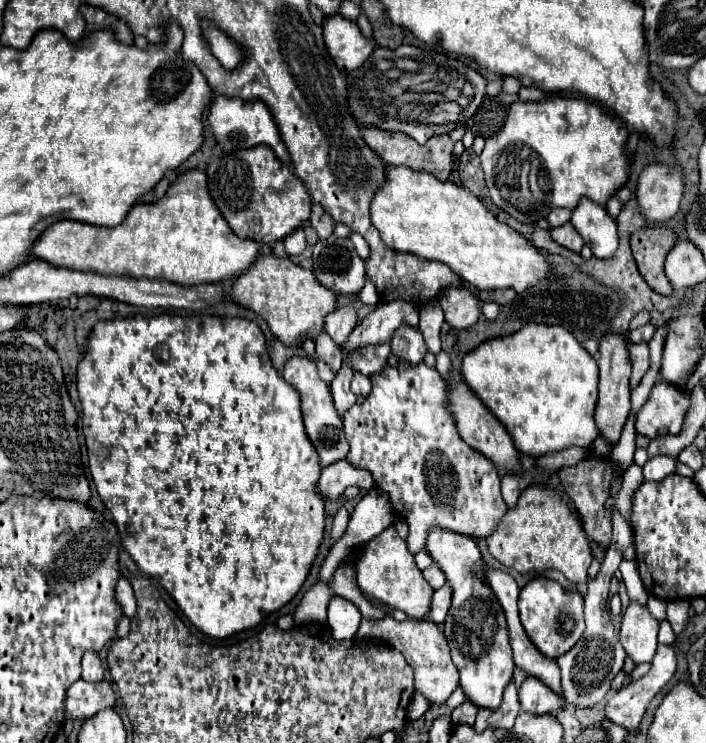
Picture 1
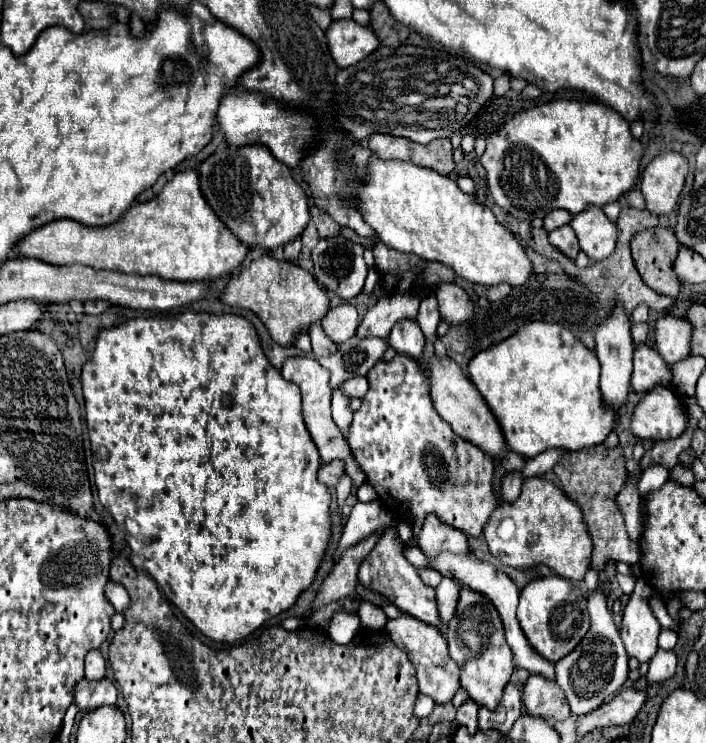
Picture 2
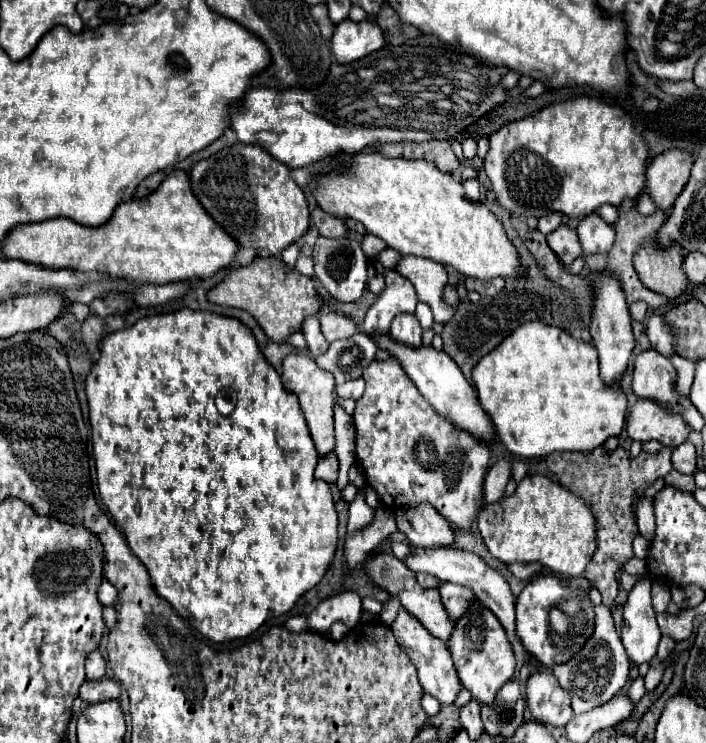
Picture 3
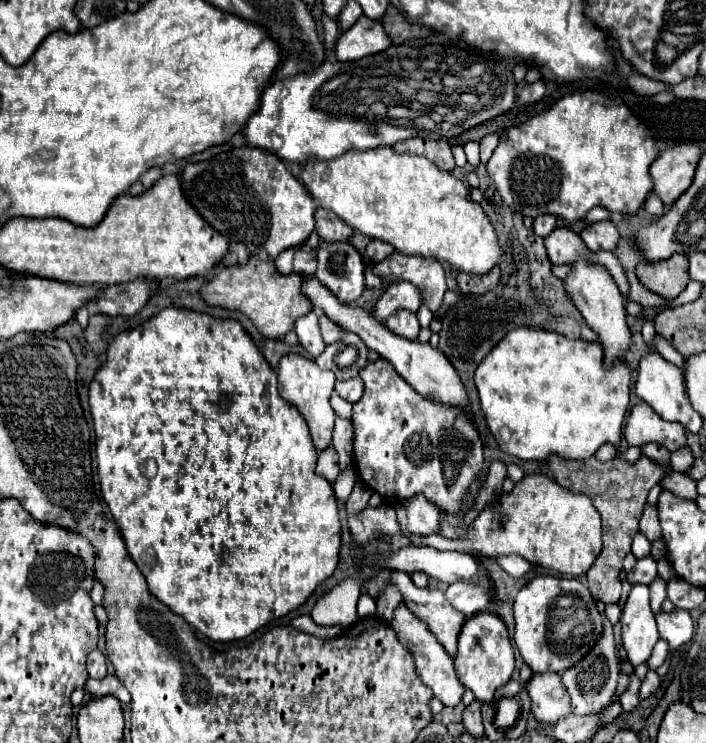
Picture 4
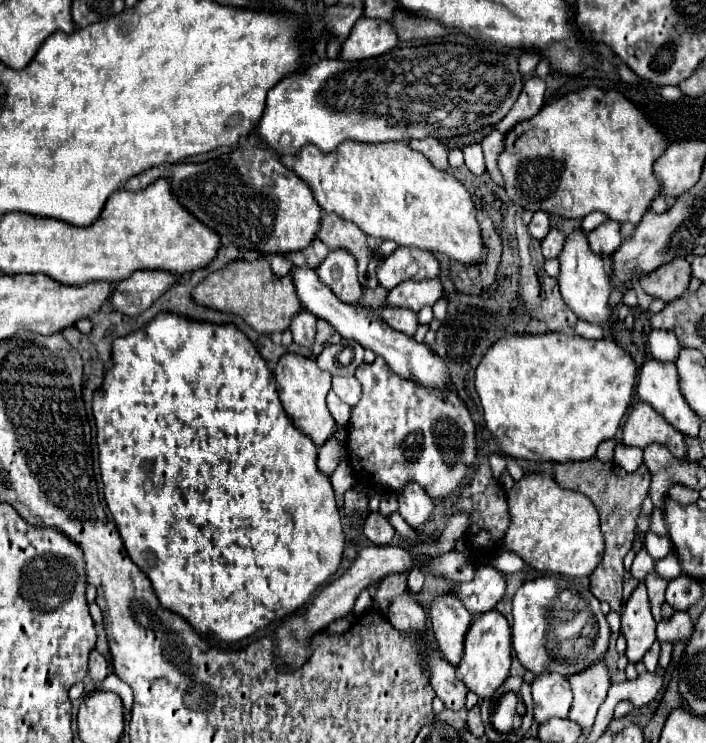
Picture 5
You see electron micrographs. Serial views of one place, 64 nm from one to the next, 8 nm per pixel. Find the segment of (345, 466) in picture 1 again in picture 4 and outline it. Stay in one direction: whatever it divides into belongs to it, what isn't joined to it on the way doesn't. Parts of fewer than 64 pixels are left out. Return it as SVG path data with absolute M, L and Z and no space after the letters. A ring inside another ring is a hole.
M332 446L324 448L318 456L318 466L316 466L316 472L320 476L324 476L328 482L334 482L336 476L338 476L338 454Z

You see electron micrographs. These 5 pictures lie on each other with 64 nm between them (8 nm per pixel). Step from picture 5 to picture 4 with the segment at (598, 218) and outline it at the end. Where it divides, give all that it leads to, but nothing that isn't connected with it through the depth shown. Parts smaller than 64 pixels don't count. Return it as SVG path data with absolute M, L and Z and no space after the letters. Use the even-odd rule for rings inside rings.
M592 208L592 210L586 214L584 222L586 222L586 226L588 226L588 224L602 222L602 220L608 220L608 218L610 218L610 212L608 212L606 208Z

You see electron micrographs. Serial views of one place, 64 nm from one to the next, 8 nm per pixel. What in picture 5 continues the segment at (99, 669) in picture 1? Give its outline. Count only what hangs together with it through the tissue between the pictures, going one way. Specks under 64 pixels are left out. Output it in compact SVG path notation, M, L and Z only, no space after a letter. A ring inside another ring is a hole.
M98 650L90 652L90 670L88 672L90 672L90 678L96 684L100 684L108 676L108 662L106 662L106 658Z

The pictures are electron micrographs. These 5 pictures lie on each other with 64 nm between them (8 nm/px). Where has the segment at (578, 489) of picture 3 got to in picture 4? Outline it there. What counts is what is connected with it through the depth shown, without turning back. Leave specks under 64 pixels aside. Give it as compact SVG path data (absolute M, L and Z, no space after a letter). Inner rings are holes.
M550 456L548 466L554 472L554 478L560 486L586 494L596 510L602 516L602 534L604 534L604 548L600 556L596 558L594 566L588 570L588 588L592 596L604 604L618 604L620 600L620 572L622 572L622 560L630 552L630 544L634 534L638 532L638 522L646 504L646 496L652 486L660 482L664 476L664 468L642 456L636 464L628 464L620 458L614 458L610 462L600 462L594 456L588 460L566 460L560 456Z

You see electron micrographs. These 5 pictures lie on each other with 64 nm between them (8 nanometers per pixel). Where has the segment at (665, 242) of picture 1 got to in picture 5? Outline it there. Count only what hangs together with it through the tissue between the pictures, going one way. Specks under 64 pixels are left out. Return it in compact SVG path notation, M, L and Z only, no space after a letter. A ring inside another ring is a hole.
M680 258L672 264L664 264L664 268L658 268L658 272L654 272L652 276L640 276L640 286L646 294L664 302L672 302L686 292L690 278L690 262Z

